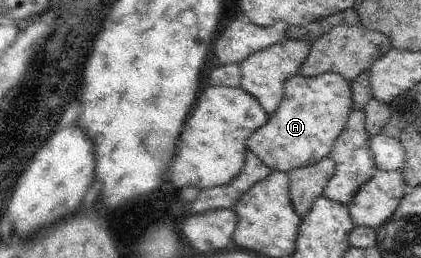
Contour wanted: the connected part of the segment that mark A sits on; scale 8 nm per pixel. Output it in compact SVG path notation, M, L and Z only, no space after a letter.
M329 72L316 78L303 74L293 76L286 84L284 103L280 110L272 115L267 126L263 126L249 139L248 146L275 171L292 173L299 168L311 167L325 158L329 158L333 150L336 149L336 143L340 141L341 135L348 129L355 105L354 87L339 72Z

